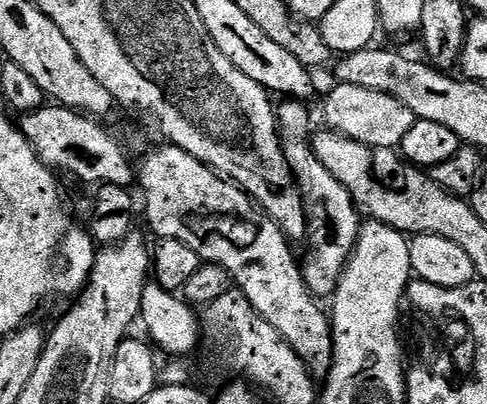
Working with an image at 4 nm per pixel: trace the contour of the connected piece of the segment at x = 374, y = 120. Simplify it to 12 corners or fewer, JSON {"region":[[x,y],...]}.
{"region":[[337,83],[325,123],[363,145],[400,148],[415,116],[375,89]]}

